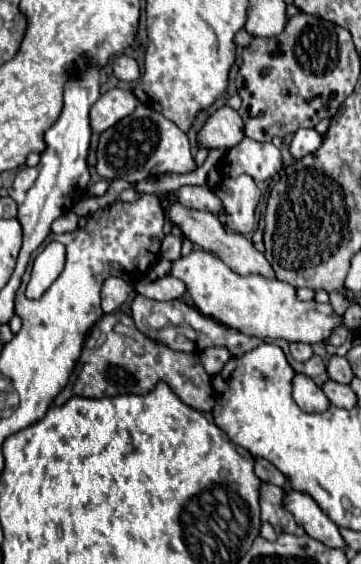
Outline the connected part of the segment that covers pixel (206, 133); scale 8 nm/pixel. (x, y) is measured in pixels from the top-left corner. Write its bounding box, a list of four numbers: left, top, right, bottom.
[197,107,245,149]

